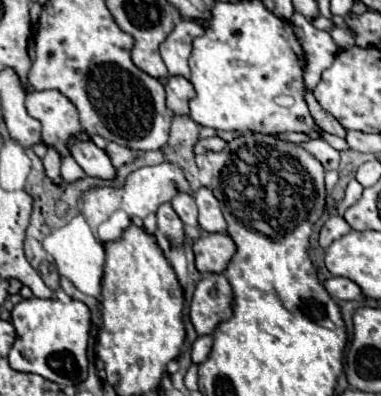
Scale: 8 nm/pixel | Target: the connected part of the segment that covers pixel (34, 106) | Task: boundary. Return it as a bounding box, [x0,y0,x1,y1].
[25,91,89,155]

